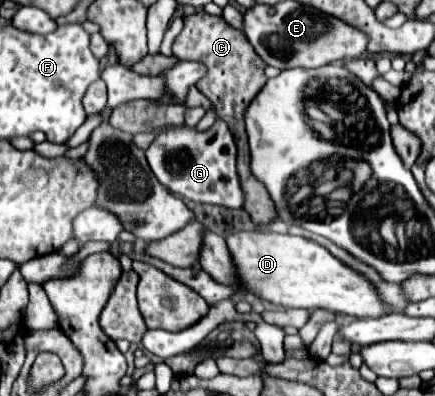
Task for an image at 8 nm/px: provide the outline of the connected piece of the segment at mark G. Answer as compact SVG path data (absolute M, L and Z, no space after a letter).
M217 119L205 131L197 131L185 123L169 125L153 139L145 153L151 171L169 191L197 203L223 205L231 209L243 207L243 191L239 187L239 177L235 171L235 141L223 119Z

